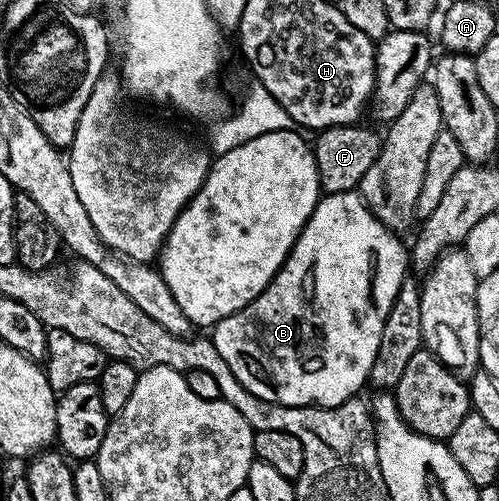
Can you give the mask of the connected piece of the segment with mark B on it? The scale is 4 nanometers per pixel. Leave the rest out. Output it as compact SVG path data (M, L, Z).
M353 190L340 192L339 194L327 194L319 197L318 203L314 205L314 210L310 214L310 219L306 222L306 227L298 234L294 247L290 250L290 255L286 262L278 269L274 279L238 314L228 316L220 320L218 325L213 327L212 341L214 347L220 352L224 364L232 368L236 380L252 396L260 396L260 400L278 402L281 406L339 406L347 402L349 398L355 397L359 393L358 389L367 385L372 360L376 360L376 348L380 348L380 332L384 332L384 320L388 320L388 312L392 308L392 300L396 300L396 292L400 292L400 284L408 276L408 250L402 247L402 242L395 231L390 230L366 207L361 193Z

